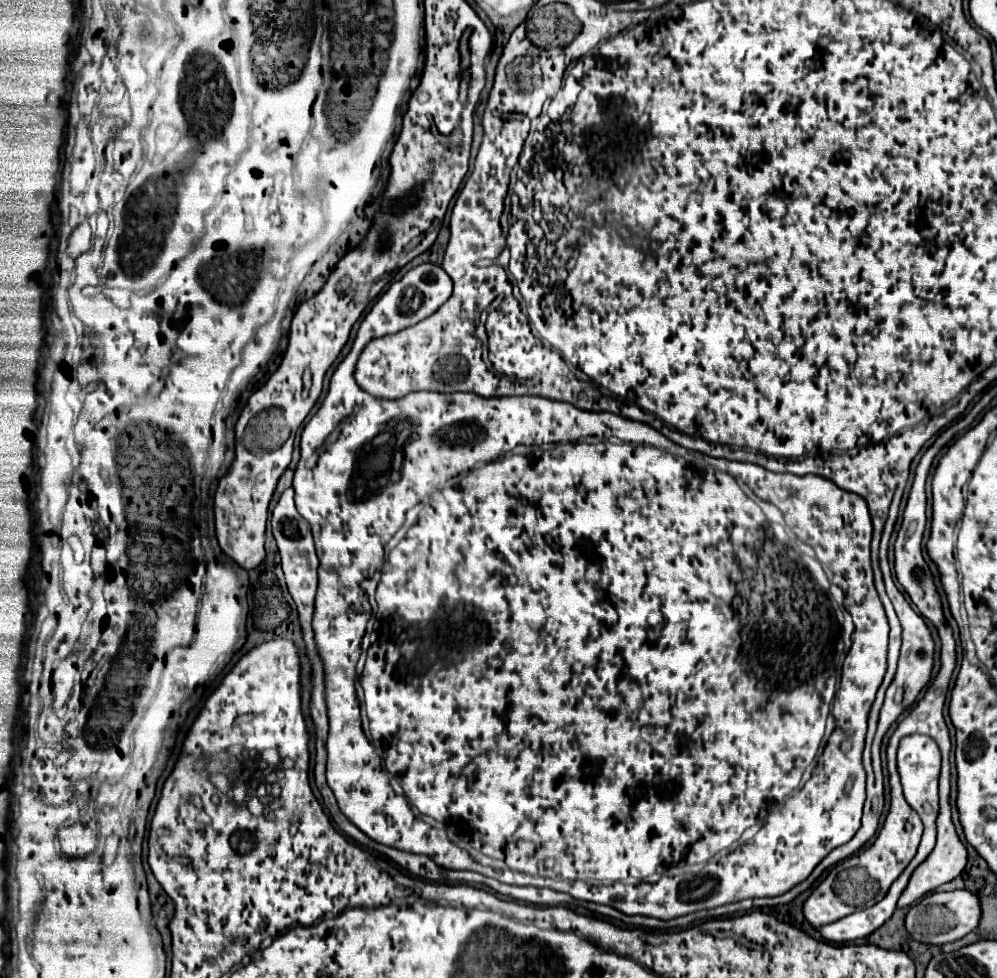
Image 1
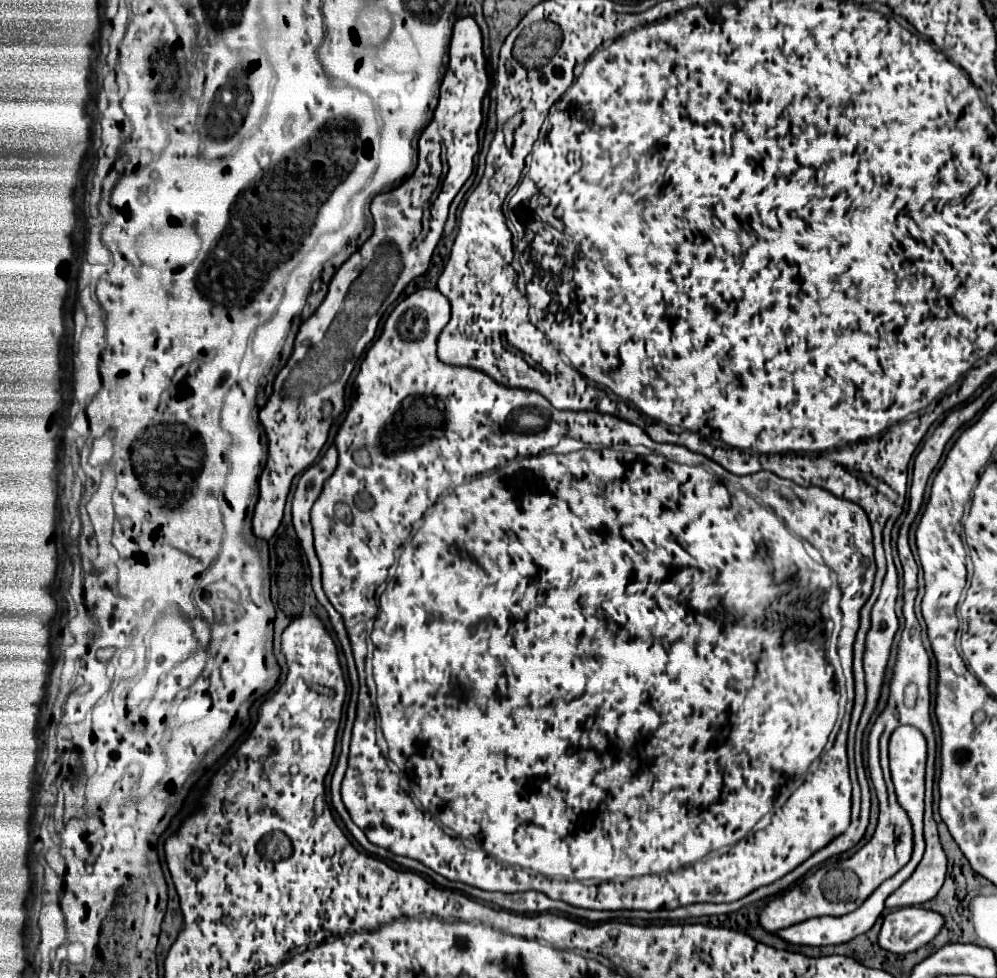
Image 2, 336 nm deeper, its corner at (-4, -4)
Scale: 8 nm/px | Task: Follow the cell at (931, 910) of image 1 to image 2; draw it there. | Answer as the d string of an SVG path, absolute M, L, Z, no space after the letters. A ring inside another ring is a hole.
M918 906L900 908L884 918L878 944L894 954L908 954L930 944L944 928L944 916Z

